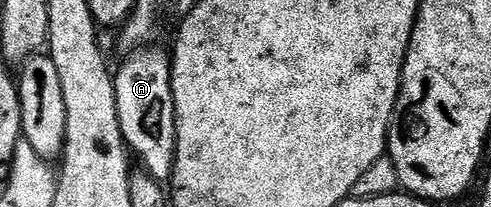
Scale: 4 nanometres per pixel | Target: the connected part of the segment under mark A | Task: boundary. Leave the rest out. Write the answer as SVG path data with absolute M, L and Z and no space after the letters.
M141 45L127 52L128 56L114 71L114 93L118 109L118 125L122 129L124 142L128 144L131 158L137 159L139 166L151 179L164 185L172 178L172 169L176 160L176 110L172 92L172 61L167 50L153 45Z

